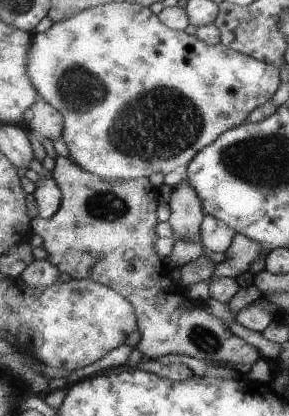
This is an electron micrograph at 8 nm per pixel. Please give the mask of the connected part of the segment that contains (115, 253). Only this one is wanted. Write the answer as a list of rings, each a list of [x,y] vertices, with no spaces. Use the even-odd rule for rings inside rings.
[[[56,157],[56,165],[52,170],[52,176],[56,180],[56,184],[60,186],[60,190],[63,192],[62,206],[60,210],[49,218],[48,221],[36,219],[33,222],[33,233],[39,234],[44,238],[44,248],[48,252],[48,260],[60,270],[60,272],[67,273],[70,277],[76,279],[90,279],[94,280],[100,284],[106,285],[113,288],[116,292],[122,293],[137,309],[137,329],[140,330],[142,338],[138,343],[137,348],[143,354],[144,359],[159,359],[166,355],[182,355],[182,356],[192,356],[196,360],[206,360],[206,362],[215,363],[218,365],[229,365],[230,367],[238,366],[238,364],[250,364],[252,366],[258,360],[264,358],[260,350],[256,348],[253,344],[242,340],[238,334],[234,334],[228,326],[226,326],[226,321],[222,320],[220,316],[214,316],[210,312],[209,308],[206,308],[203,303],[191,301],[189,298],[184,297],[182,287],[175,282],[174,279],[170,277],[170,271],[168,266],[165,264],[163,258],[154,250],[154,244],[158,242],[159,236],[156,232],[156,227],[158,226],[159,220],[157,217],[158,207],[159,207],[159,197],[160,190],[154,188],[154,185],[150,180],[147,179],[126,179],[126,180],[108,180],[103,176],[98,176],[97,174],[92,174],[87,170],[84,170],[82,166],[74,164],[72,157]]]

